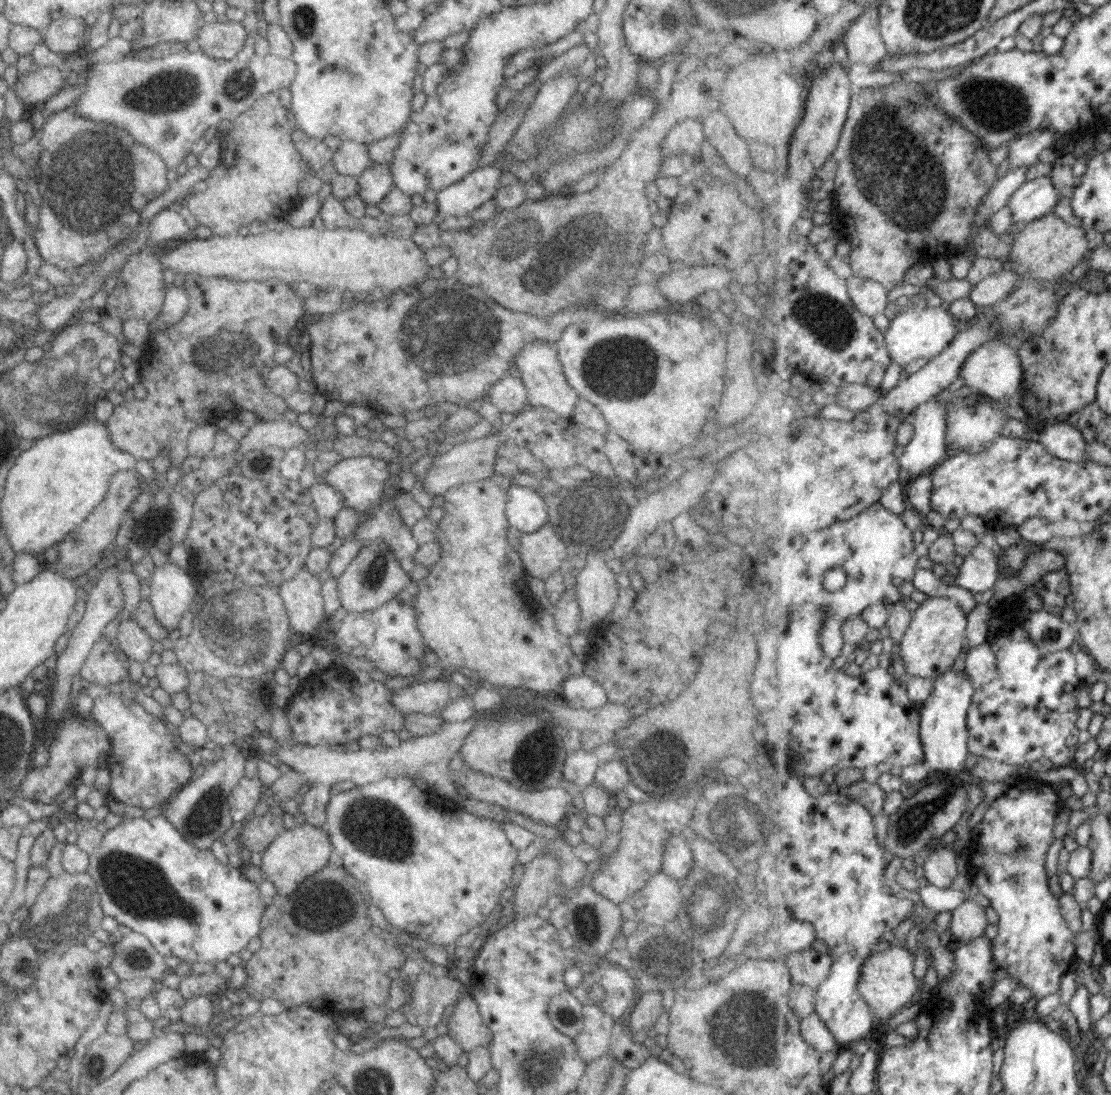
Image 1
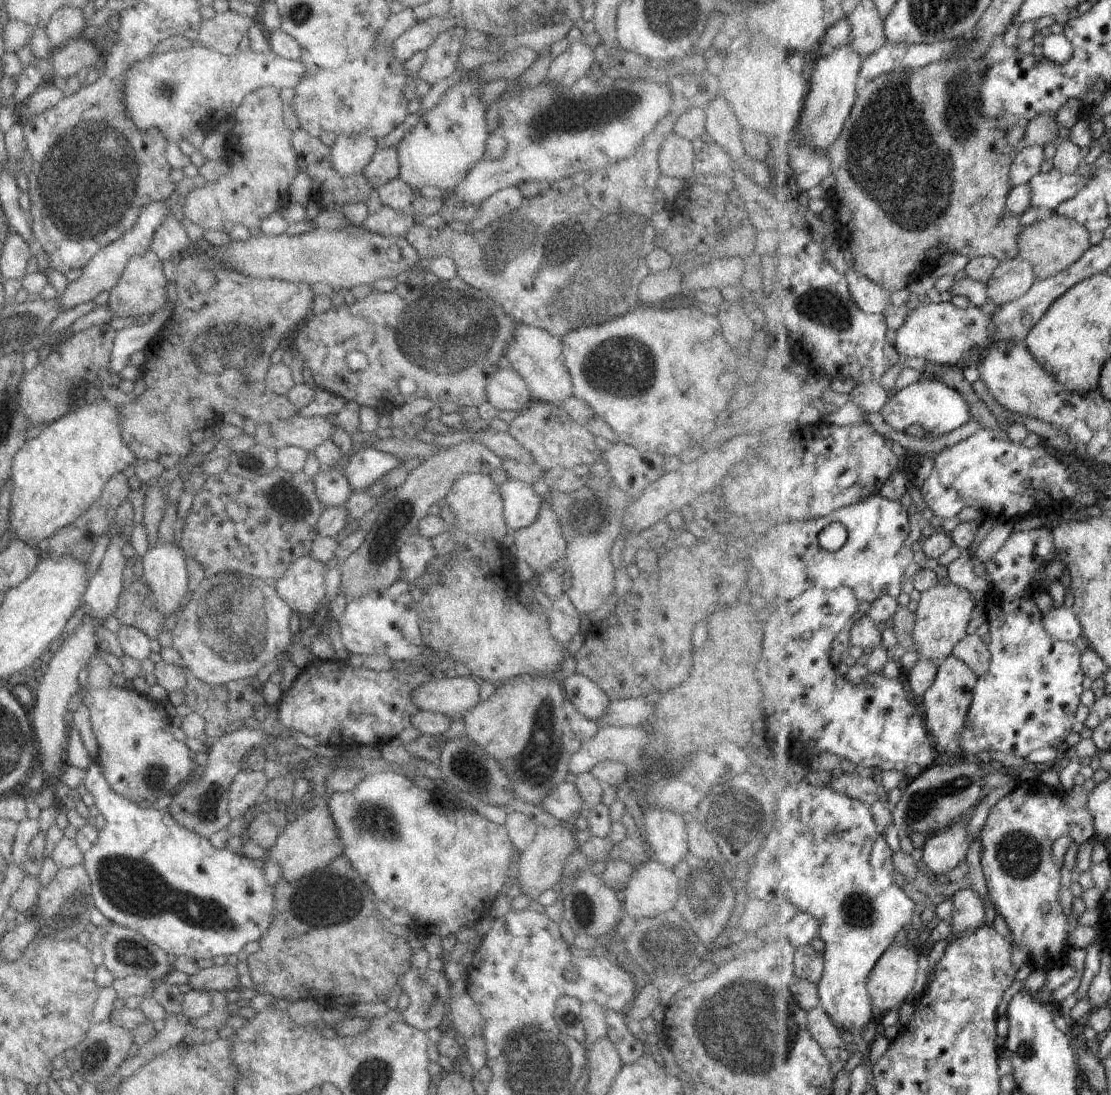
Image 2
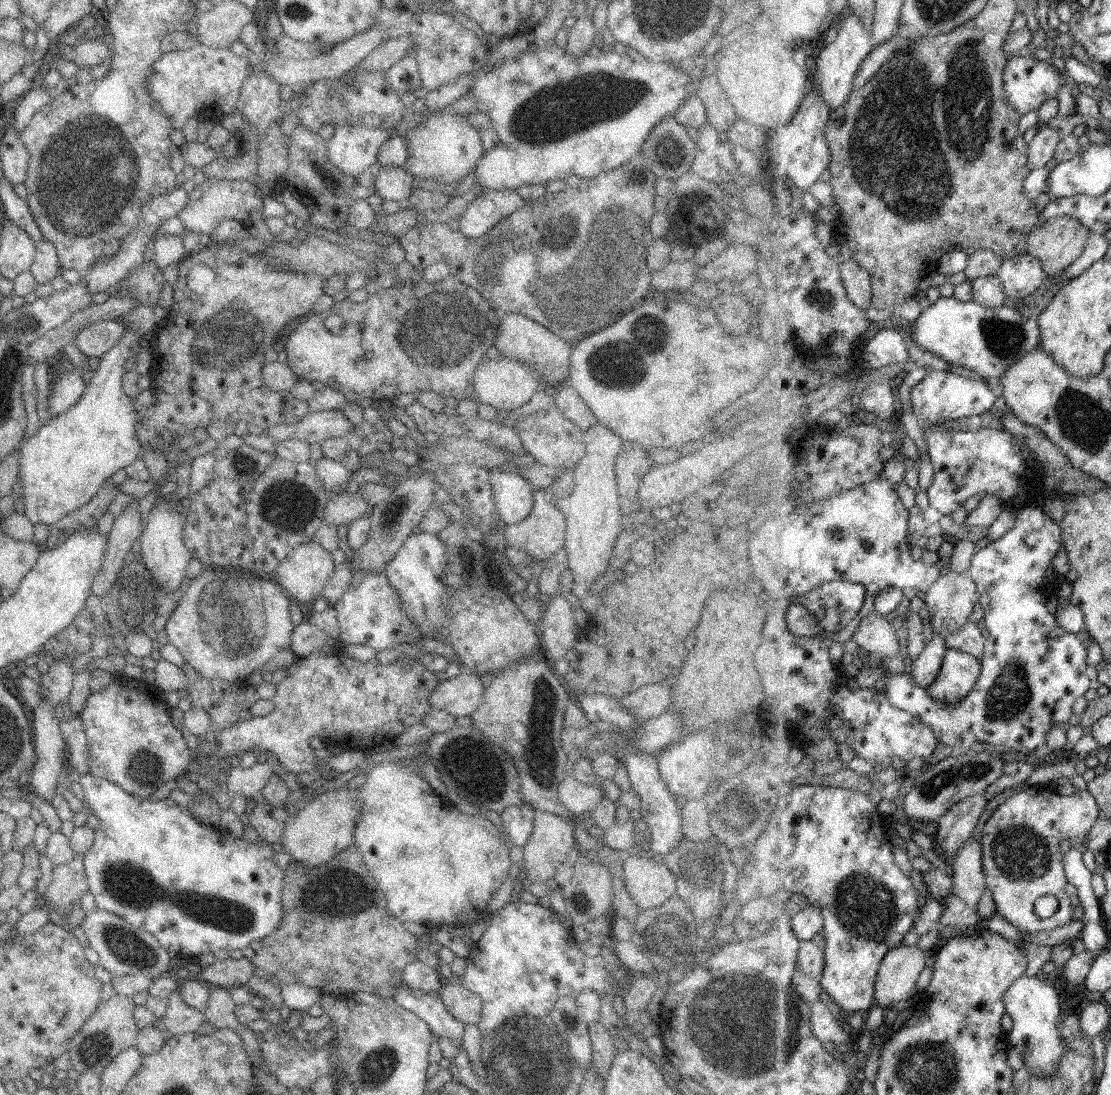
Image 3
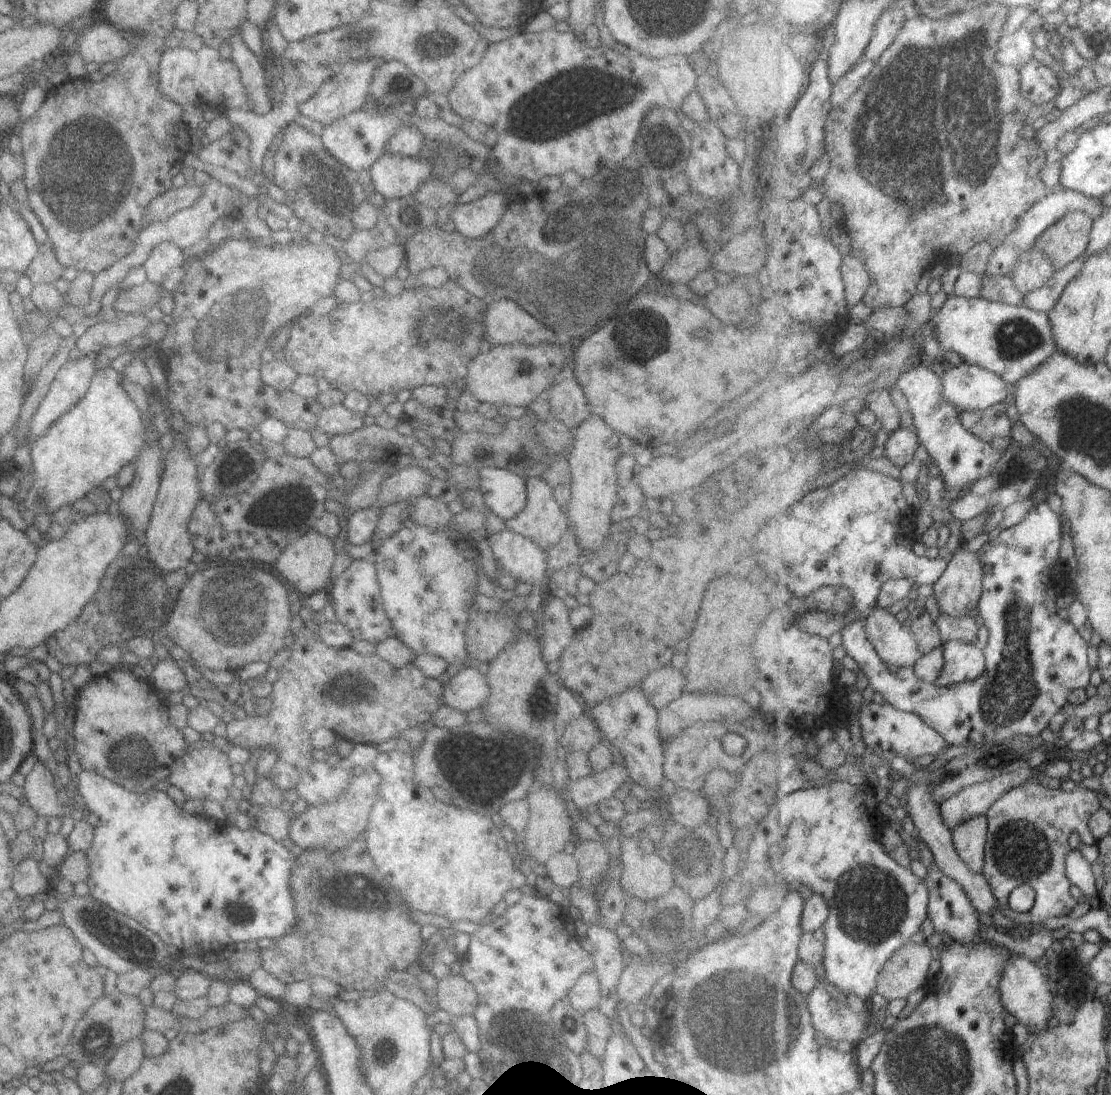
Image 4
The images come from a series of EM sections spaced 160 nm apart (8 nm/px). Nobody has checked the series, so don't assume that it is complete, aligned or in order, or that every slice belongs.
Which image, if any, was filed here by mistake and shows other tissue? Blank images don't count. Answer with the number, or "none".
none

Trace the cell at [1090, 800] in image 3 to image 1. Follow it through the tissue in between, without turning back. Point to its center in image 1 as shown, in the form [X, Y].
[1007, 864]

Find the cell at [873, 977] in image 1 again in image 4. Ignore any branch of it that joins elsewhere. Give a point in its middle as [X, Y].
[910, 968]

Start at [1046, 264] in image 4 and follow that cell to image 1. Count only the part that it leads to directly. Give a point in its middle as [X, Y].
[988, 293]

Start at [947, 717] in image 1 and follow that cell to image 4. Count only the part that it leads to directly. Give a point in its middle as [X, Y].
[964, 662]

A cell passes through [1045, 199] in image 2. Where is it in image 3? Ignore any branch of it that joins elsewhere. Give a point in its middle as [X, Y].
[1097, 171]

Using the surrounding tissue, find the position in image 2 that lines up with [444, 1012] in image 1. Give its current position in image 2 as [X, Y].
[444, 1012]

